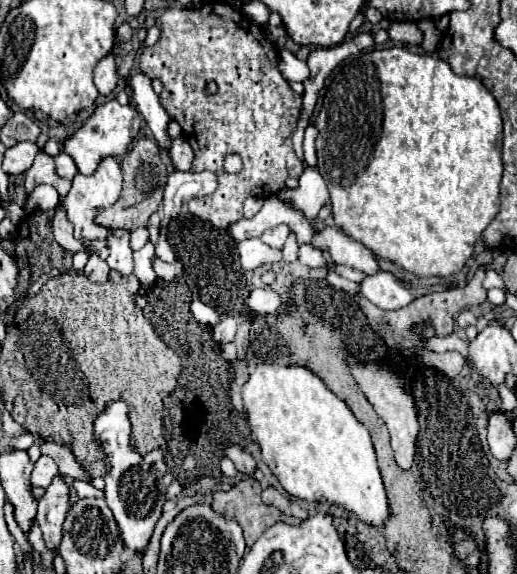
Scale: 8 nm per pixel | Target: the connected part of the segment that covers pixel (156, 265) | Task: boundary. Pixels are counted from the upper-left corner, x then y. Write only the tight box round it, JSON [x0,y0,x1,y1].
[153,258,179,284]

